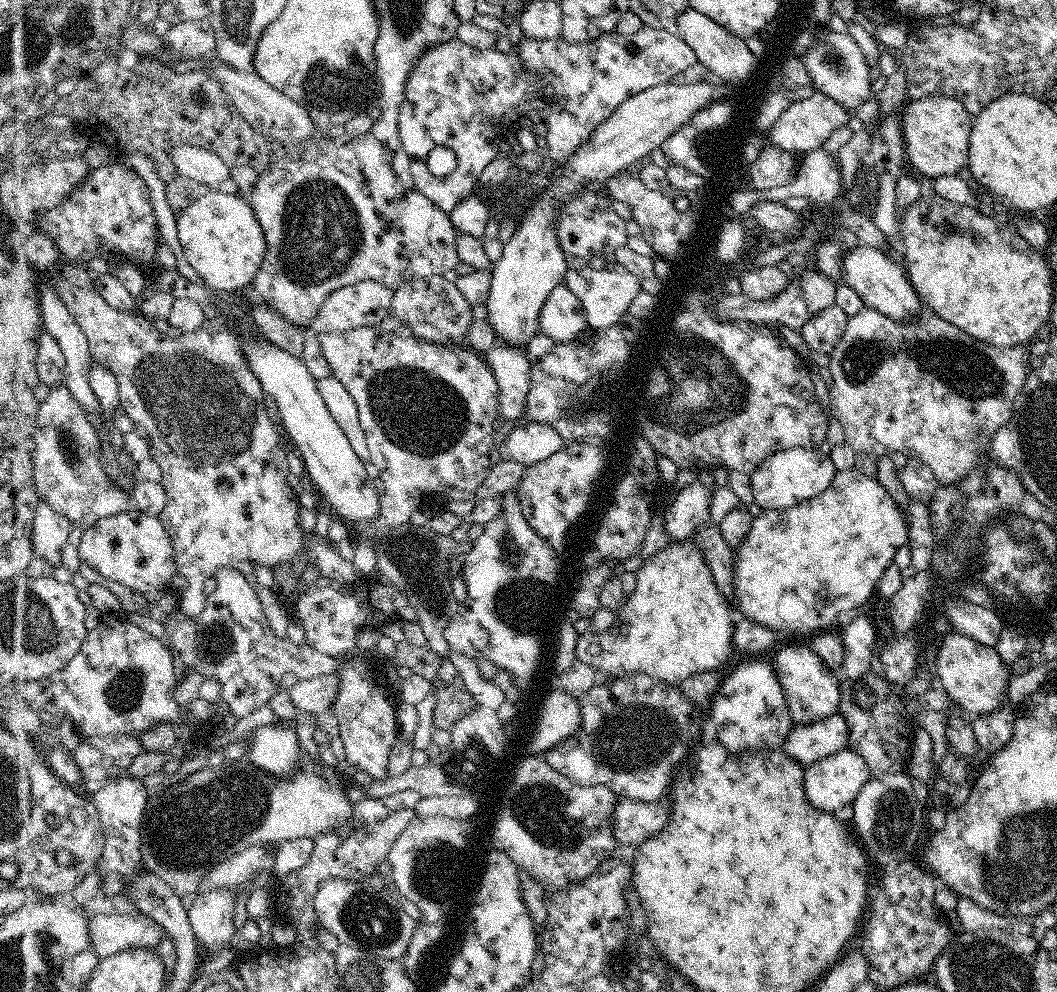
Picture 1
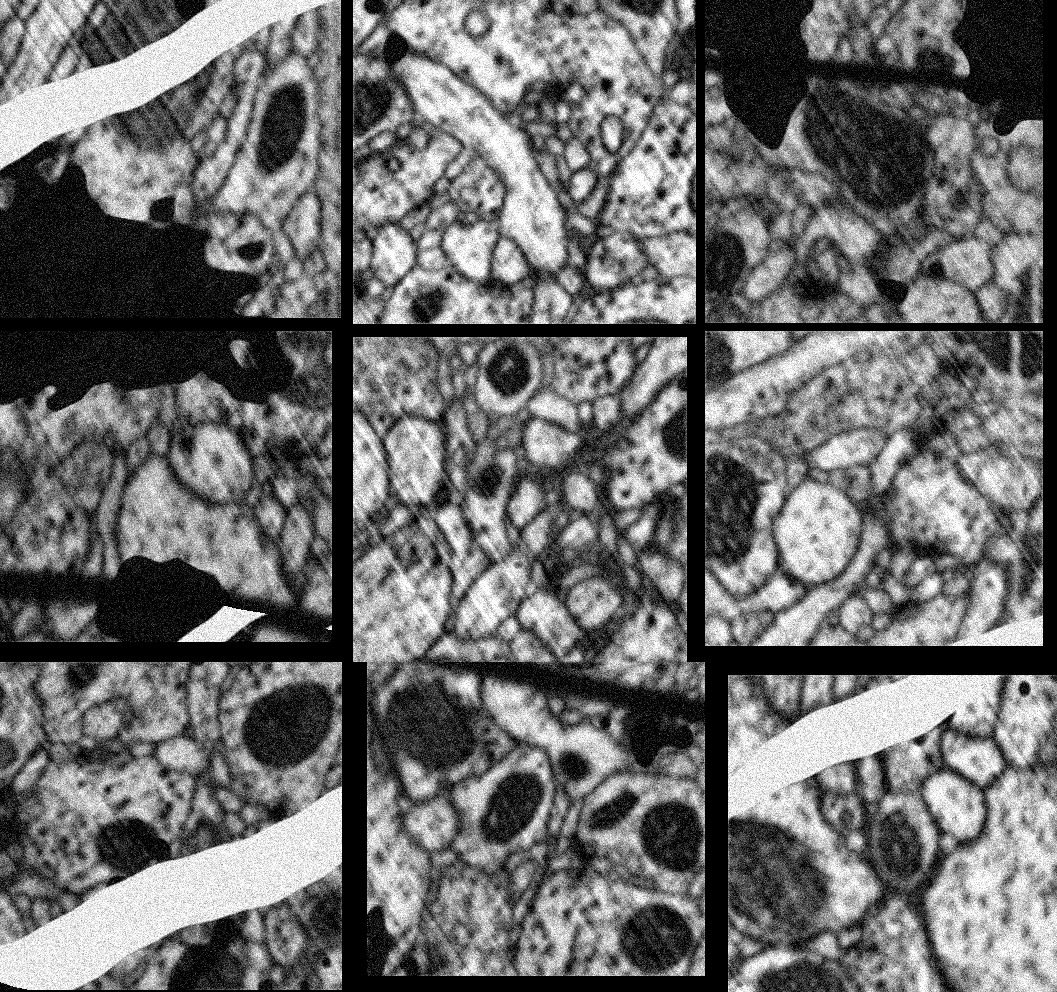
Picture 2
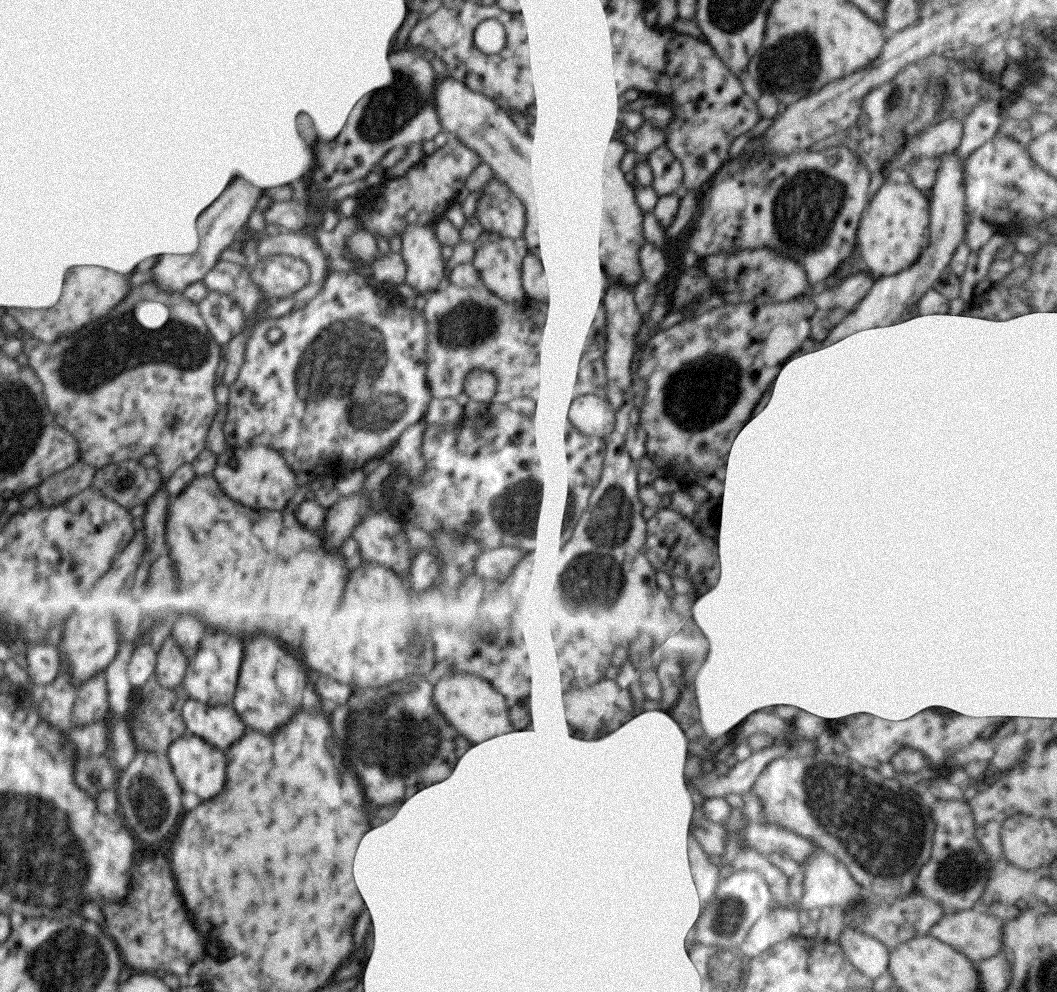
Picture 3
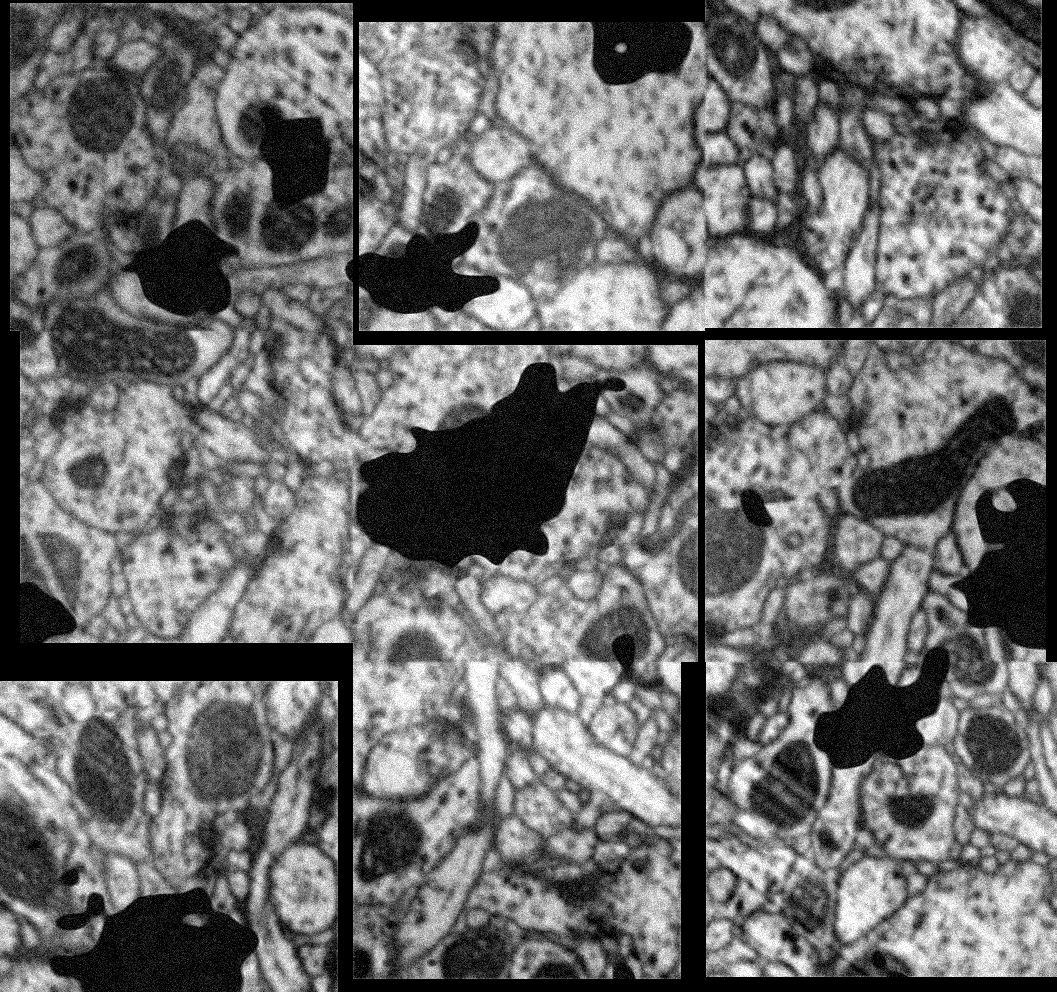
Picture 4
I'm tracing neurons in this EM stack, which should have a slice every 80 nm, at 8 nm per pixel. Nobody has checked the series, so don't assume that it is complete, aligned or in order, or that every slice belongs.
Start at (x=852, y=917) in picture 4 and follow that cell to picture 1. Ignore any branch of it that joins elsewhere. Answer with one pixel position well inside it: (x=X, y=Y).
(x=741, y=1)

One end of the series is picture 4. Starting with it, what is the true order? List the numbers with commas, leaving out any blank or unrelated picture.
4, 3, 2, 1

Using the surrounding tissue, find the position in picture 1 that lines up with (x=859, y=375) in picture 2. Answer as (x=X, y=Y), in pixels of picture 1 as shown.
(x=173, y=86)

